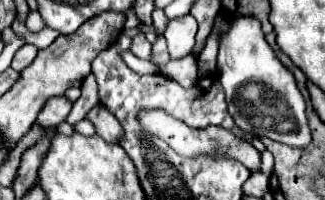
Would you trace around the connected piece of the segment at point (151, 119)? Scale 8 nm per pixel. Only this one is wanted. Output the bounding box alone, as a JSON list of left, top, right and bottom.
[139,110,261,172]

